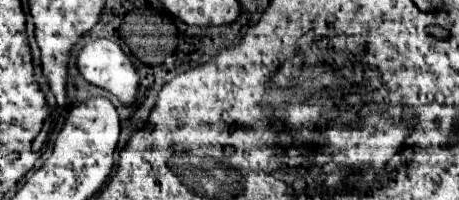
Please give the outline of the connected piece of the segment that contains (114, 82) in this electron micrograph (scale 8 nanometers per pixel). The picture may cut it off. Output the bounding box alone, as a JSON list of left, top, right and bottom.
[78,39,140,107]

